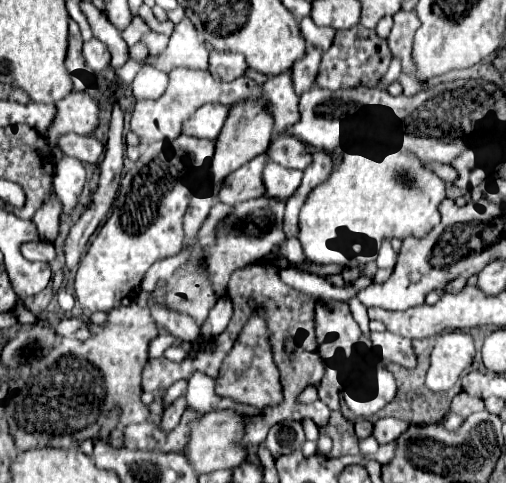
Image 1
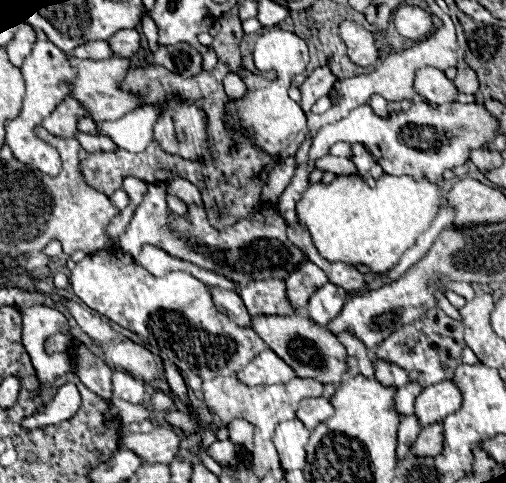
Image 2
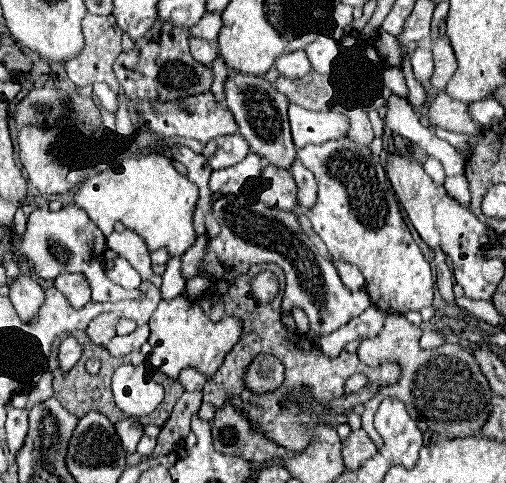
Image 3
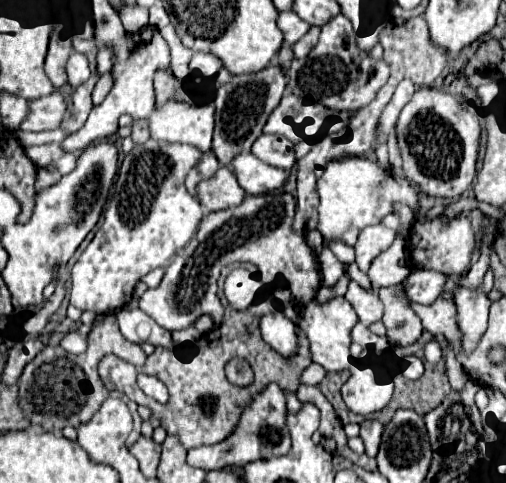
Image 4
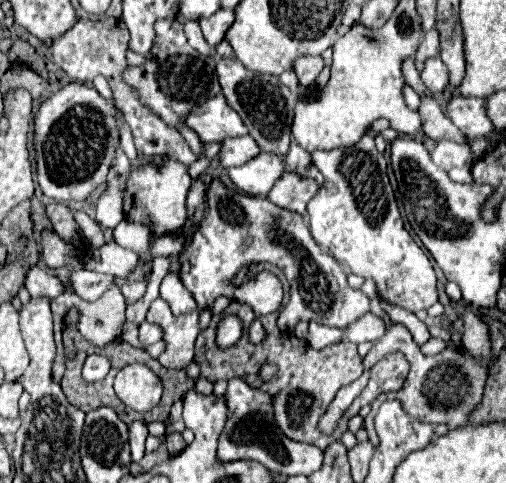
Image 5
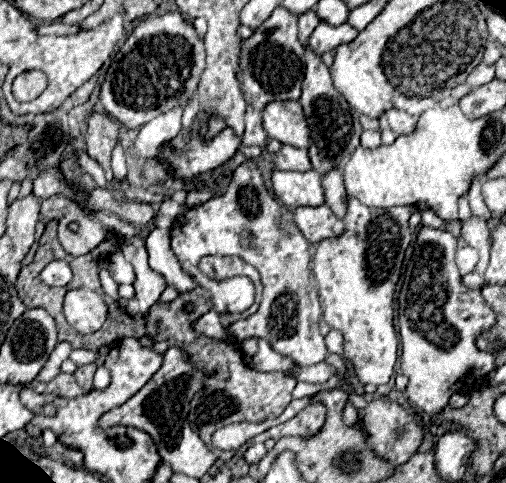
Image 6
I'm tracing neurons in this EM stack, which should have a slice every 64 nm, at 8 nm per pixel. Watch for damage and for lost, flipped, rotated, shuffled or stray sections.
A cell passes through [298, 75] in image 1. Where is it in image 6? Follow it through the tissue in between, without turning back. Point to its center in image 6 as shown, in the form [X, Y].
[308, 22]

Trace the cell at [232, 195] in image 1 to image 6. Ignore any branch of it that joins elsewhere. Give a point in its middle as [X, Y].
[357, 267]

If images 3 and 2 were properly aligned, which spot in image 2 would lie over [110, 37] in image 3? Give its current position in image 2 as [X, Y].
[479, 347]

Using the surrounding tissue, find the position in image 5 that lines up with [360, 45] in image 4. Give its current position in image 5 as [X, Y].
[145, 45]

